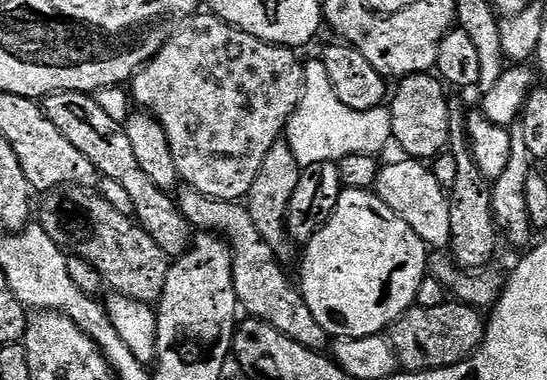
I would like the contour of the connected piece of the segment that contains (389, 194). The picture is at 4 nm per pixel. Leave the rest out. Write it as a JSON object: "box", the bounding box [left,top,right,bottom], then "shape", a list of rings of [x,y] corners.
{"box":[374,158,451,250],"shape":[[[402,158],[400,162],[383,165],[379,169],[374,188],[385,204],[412,226],[423,245],[442,250],[449,247],[451,240],[450,199],[434,172],[425,166],[425,163],[411,158]]]}

